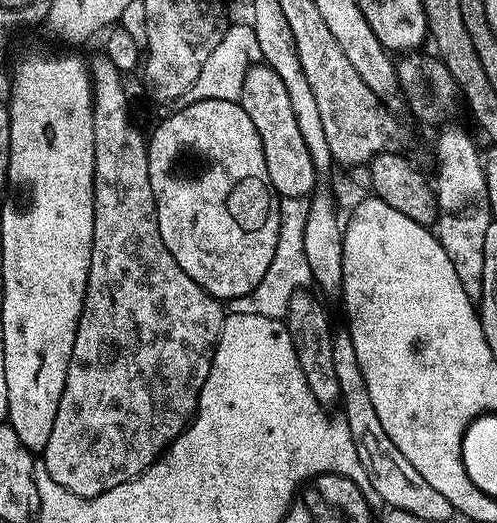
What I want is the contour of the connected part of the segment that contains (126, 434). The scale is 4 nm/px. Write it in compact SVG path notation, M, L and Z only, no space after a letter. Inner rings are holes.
M101 37L90 38L77 48L77 56L83 64L85 81L88 85L89 121L91 122L91 172L92 172L92 205L94 206L94 244L90 258L90 276L86 282L86 300L82 306L82 316L76 329L76 341L72 345L72 357L68 361L68 373L64 381L64 393L60 397L60 405L56 409L56 421L52 421L52 437L48 437L48 445L44 452L44 465L56 481L64 489L81 499L94 499L98 495L116 489L116 485L124 485L140 473L144 473L158 460L162 452L190 426L197 410L200 389L204 389L204 381L210 372L214 360L214 351L218 348L218 338L222 335L224 307L213 295L209 295L199 283L192 281L184 269L170 256L170 251L158 232L158 216L154 214L154 206L146 184L146 136L137 131L132 119L137 116L136 95L130 92L130 75L126 72L127 64L108 53L108 45L104 45Z

